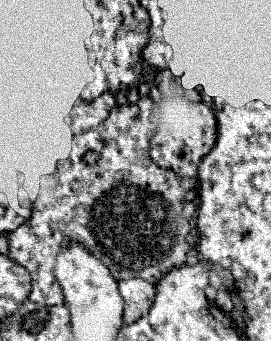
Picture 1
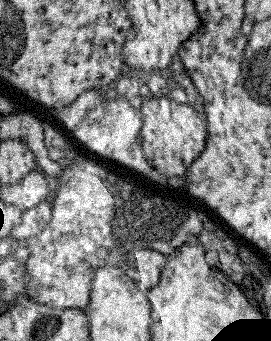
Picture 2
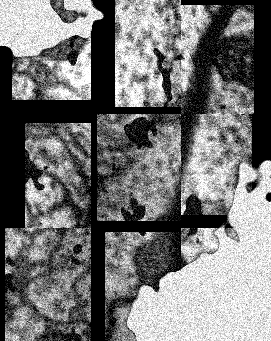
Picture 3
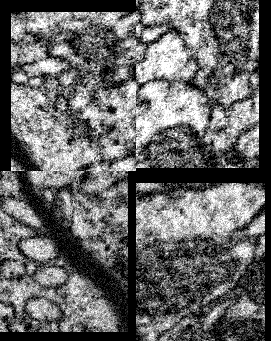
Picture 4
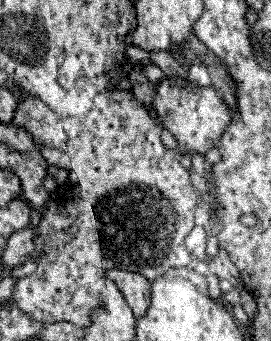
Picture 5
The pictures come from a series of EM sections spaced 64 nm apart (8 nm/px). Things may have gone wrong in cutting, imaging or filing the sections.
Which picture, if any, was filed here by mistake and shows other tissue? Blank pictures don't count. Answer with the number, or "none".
4

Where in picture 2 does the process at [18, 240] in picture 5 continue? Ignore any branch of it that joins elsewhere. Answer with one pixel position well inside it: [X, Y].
[35, 221]

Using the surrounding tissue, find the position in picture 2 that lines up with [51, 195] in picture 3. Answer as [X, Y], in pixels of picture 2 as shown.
[20, 165]

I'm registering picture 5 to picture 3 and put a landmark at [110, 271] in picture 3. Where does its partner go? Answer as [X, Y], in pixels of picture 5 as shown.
[79, 268]

